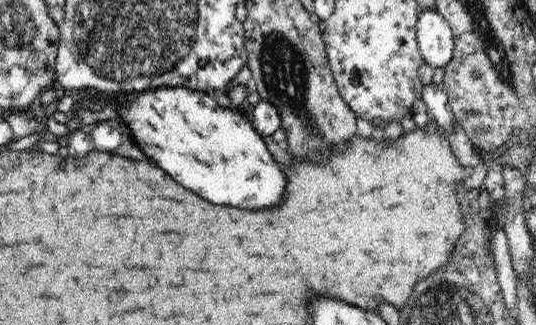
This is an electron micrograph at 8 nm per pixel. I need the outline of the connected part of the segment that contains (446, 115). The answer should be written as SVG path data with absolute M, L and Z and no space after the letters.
M431 82L429 85L423 86L422 99L427 105L428 116L433 116L441 129L445 129L445 131L455 129L457 120L450 107L446 91L440 85Z

